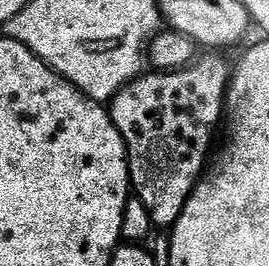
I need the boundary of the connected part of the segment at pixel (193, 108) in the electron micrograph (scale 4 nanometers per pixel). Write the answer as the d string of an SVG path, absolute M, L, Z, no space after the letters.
M202 53L190 66L181 67L179 71L155 70L150 73L154 75L143 73L128 86L121 87L108 104L110 119L116 125L120 137L124 137L126 142L133 194L140 201L144 201L148 208L148 217L155 228L173 228L195 185L207 170L208 160L211 158L210 142L214 139L214 130L217 127L219 130L224 119L226 91L230 87L232 74L231 64L226 64L222 55L225 54Z

